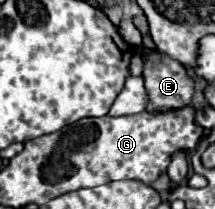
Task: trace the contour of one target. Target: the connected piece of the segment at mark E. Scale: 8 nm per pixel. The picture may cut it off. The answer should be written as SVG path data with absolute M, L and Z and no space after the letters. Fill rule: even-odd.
M144 55L144 83L148 91L148 111L178 109L192 103L194 79L168 55Z

